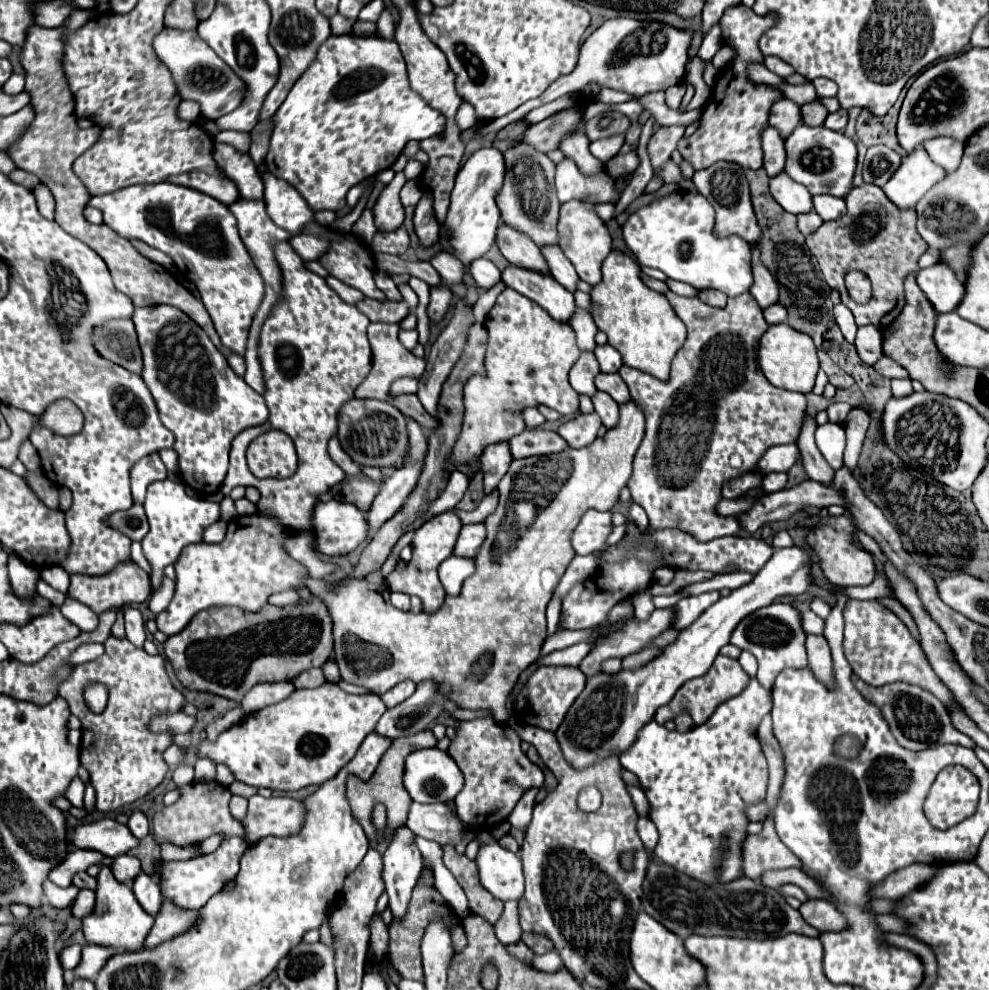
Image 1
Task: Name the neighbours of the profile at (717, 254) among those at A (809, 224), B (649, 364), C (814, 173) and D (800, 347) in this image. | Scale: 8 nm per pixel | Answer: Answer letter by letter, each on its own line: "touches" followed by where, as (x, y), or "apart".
A: apart
B: touches (636, 261)
C: apart
D: apart

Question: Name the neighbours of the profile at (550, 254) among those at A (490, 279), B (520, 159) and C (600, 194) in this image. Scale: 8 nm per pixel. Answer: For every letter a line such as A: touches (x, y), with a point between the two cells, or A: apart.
A: apart
B: touches (549, 245)
C: apart

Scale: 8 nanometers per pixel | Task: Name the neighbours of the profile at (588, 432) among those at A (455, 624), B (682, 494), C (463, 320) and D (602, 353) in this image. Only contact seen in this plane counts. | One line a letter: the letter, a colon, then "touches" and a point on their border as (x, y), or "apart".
A: touches (583, 446)
B: apart
C: apart
D: apart

